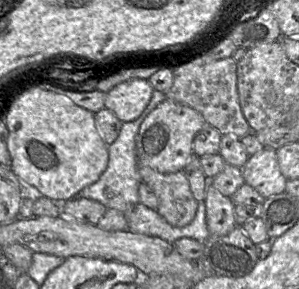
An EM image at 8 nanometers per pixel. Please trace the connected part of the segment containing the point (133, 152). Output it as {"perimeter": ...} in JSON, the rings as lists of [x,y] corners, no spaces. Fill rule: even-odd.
{"perimeter":[[[154,90],[152,98],[143,113],[134,121],[123,122],[118,138],[108,146],[109,158],[107,168],[96,182],[82,189],[74,197],[93,199],[102,203],[106,208],[121,211],[127,219],[128,230],[131,232],[156,236],[170,243],[183,237],[190,237],[204,244],[210,235],[206,222],[204,201],[198,201],[195,218],[190,224],[184,227],[175,227],[169,224],[157,210],[142,204],[139,199],[138,189],[143,181],[138,171],[136,137],[145,118],[165,99],[167,99],[166,93]]]}

